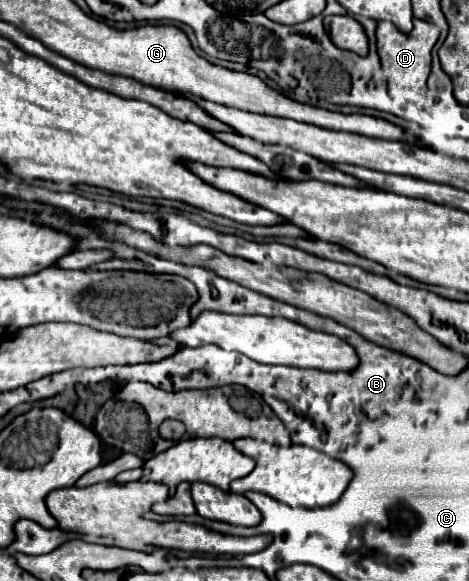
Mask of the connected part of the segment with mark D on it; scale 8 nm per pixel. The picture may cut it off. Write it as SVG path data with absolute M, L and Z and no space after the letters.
M414 18L414 30L410 34L402 34L392 22L378 22L376 38L378 38L378 56L382 60L382 70L388 82L388 94L394 102L392 112L400 118L412 118L416 112L424 108L426 102L426 80L430 76L432 66L432 48L440 36L440 28Z

